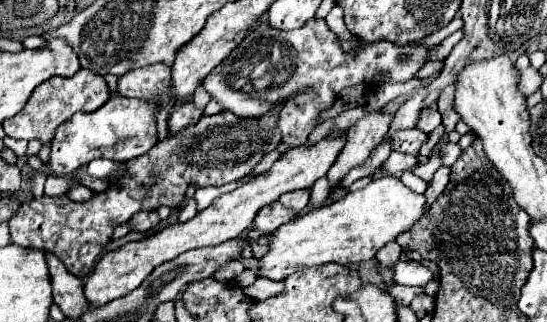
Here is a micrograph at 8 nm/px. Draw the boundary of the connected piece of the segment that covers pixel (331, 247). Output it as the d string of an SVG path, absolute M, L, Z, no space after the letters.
M383 175L373 179L367 187L347 193L345 199L335 201L329 207L315 209L299 219L281 225L269 233L269 249L259 259L257 277L283 281L299 267L321 267L327 263L361 263L373 259L373 255L399 233L413 227L423 215L425 195L413 193L399 179Z

